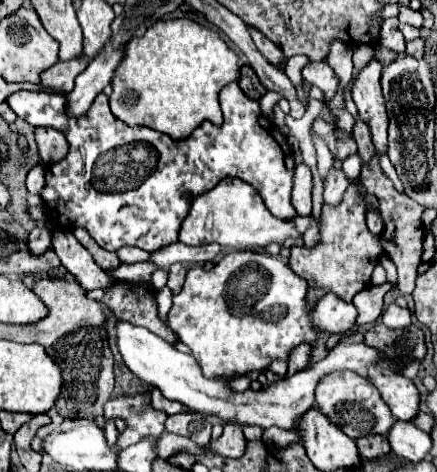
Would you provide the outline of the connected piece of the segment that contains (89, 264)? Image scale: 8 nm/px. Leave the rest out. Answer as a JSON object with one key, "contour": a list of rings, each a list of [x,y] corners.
{"contour":[[[57,228],[53,232],[53,250],[59,256],[61,264],[77,276],[79,284],[85,290],[105,288],[107,284],[115,284],[117,280],[107,276],[91,258],[91,254],[77,242],[77,238],[67,228]]]}

